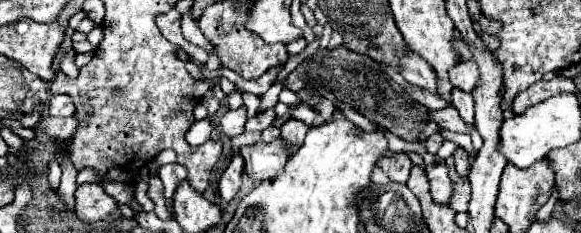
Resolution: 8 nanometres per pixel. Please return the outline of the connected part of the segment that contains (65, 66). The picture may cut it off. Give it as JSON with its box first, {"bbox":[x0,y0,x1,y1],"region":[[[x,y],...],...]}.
{"bbox":[61,51,79,79],"region":[[[71,51],[63,61],[61,61],[61,71],[69,77],[69,79],[77,79],[77,75],[79,75],[79,69],[75,67],[75,63],[73,63],[73,57],[75,57],[75,53]]]}

